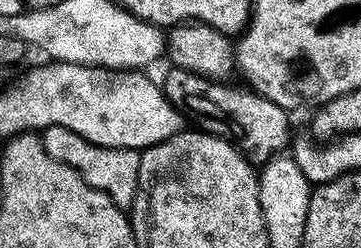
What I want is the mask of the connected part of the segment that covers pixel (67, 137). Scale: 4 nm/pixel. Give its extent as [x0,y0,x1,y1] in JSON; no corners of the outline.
[42,126,139,208]

